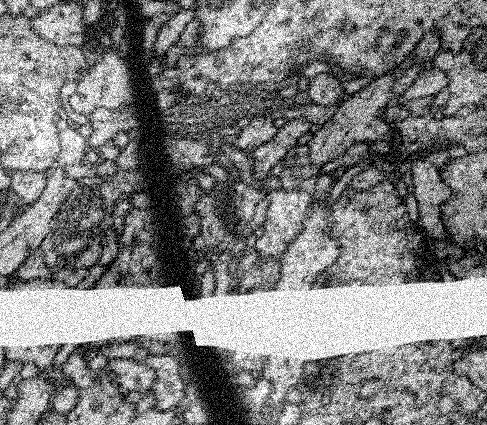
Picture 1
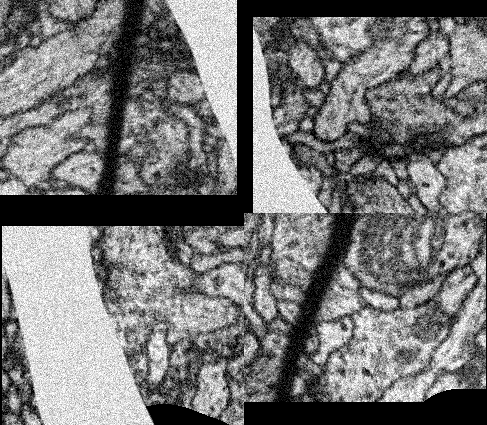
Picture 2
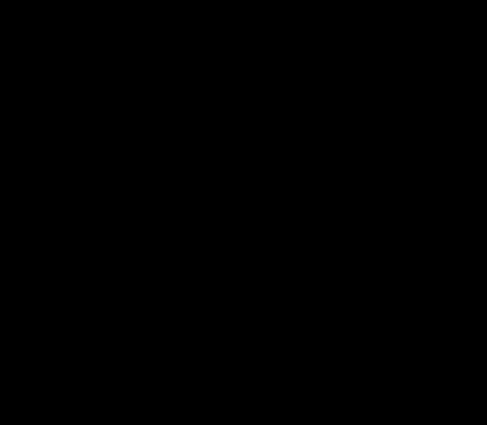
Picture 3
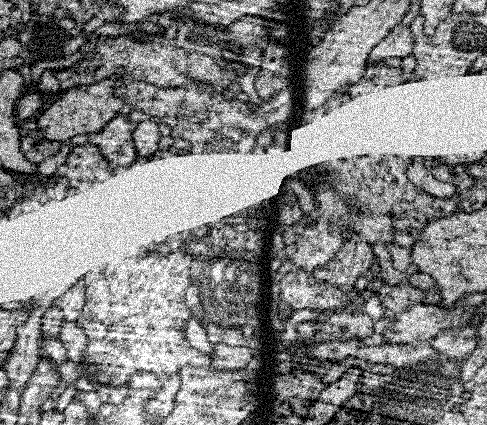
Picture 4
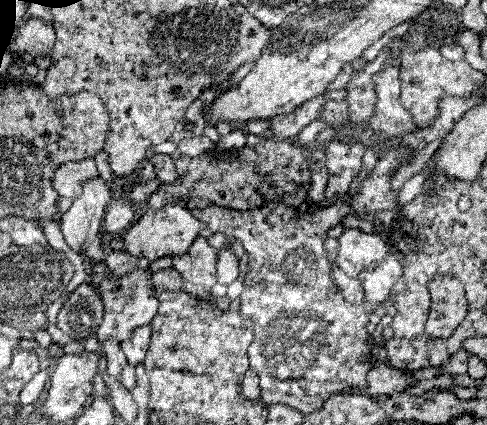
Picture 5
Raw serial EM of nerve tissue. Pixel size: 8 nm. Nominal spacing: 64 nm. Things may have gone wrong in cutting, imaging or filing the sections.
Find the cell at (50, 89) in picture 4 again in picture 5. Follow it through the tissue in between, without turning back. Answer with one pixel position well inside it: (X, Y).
(139, 195)

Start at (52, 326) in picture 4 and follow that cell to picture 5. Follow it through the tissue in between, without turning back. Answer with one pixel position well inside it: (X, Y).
(117, 361)

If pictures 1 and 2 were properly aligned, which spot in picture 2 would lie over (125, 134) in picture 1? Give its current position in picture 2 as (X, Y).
(1, 140)

